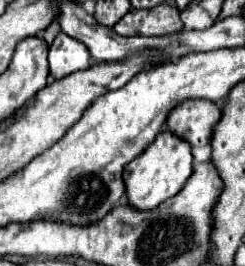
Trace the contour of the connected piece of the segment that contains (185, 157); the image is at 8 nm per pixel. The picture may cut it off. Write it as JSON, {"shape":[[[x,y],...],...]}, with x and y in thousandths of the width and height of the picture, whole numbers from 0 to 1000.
{"shape":[[[690,489],[657,496],[633,519],[633,534],[584,579],[567,579],[551,602],[527,609],[527,624],[510,624],[502,677],[510,677],[510,699],[518,699],[527,767],[559,789],[641,782],[657,759],[714,737],[747,707],[747,692],[763,684],[763,669],[788,647],[780,617],[788,617],[780,541],[763,526],[714,511]]]}

